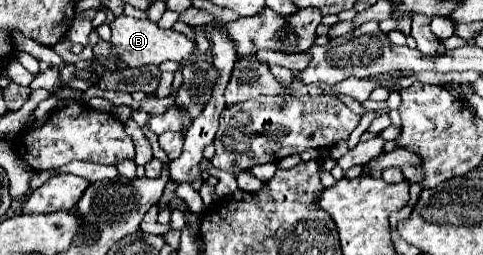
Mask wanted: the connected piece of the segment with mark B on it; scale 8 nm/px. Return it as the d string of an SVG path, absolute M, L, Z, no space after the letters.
M117 16L111 22L111 44L115 46L119 58L127 64L127 66L143 66L143 64L161 64L165 60L173 60L173 62L183 62L193 54L195 44L181 32L175 32L173 28L163 30L159 28L155 22L151 20L137 20L137 18L129 18L129 16Z

